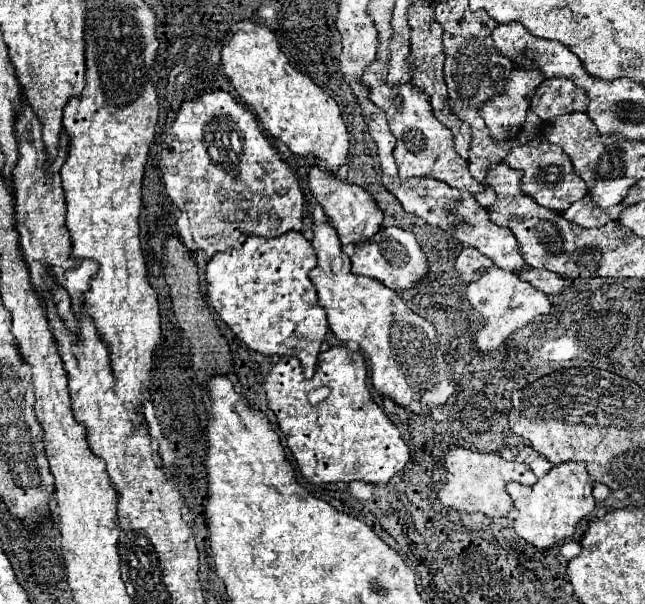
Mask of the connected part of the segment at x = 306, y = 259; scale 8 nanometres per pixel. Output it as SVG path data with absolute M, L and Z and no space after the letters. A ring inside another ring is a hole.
M298 231L276 237L242 235L232 249L220 252L224 253L217 251L208 261L204 275L206 295L220 319L252 351L278 355L276 351L281 350L279 356L292 356L302 361L304 375L310 379L328 331L326 311L318 305L316 289L308 277L316 267L312 243ZM278 335L285 337L278 339ZM278 345L281 345L280 349Z

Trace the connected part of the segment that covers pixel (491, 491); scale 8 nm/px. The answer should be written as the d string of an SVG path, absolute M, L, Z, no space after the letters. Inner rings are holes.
M450 449L446 453L446 471L448 481L446 487L440 491L442 505L452 505L454 509L466 511L466 513L484 513L488 517L504 517L512 509L512 499L506 493L506 483L510 481L522 481L524 485L532 485L538 481L538 477L518 461L504 461L502 457L494 453L476 453L470 449Z

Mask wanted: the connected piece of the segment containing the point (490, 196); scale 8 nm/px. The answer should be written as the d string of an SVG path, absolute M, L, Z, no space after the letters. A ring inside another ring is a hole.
M492 187L484 189L482 193L474 193L472 197L474 197L474 199L476 199L476 201L478 201L478 203L480 203L484 209L486 209L486 207L490 207L490 205L496 201L496 193L492 191Z

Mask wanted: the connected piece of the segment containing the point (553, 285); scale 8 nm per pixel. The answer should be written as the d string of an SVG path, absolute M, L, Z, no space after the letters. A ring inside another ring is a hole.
M524 269L518 273L518 277L522 281L528 281L530 285L534 285L538 291L546 293L546 295L552 295L552 293L560 293L562 289L566 289L566 279L562 279L560 275L552 273L552 271L546 271L546 269Z

